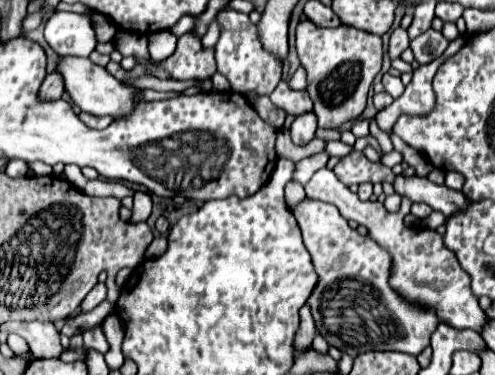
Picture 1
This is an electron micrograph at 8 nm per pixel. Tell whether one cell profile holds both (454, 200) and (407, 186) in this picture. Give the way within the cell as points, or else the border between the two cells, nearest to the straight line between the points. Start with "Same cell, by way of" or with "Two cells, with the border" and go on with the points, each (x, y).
Same cell, by way of (431, 192)

